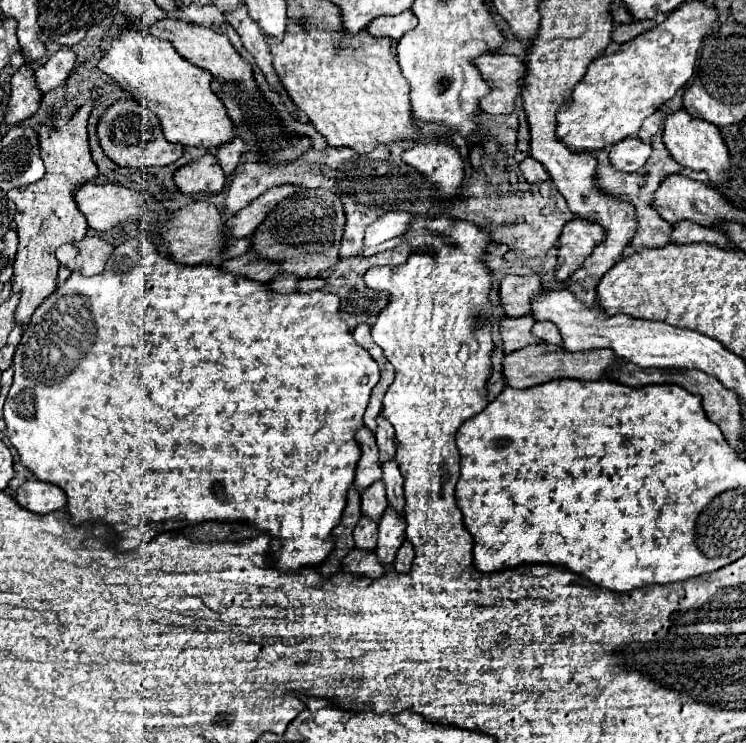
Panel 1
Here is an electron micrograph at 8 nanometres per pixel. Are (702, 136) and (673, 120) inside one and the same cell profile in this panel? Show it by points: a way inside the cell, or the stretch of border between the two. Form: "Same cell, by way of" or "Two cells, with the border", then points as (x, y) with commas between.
Same cell, by way of (686, 129)

